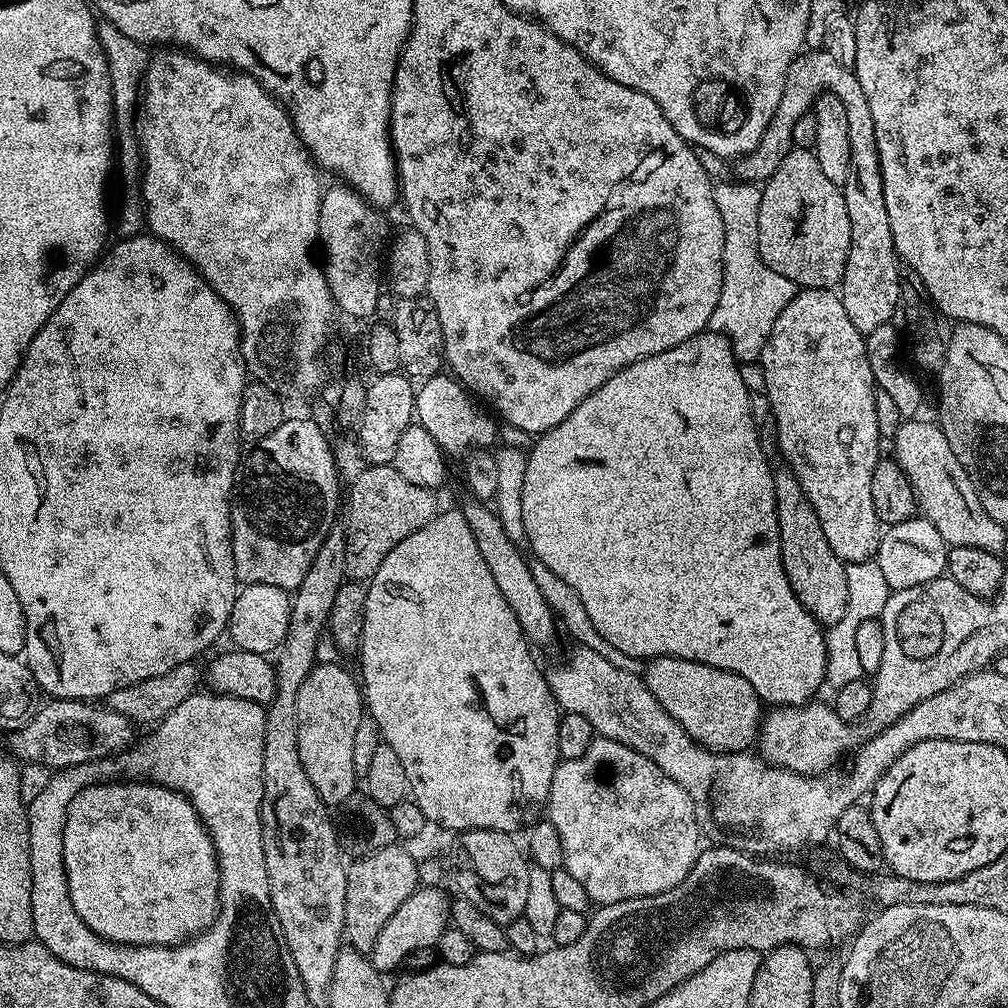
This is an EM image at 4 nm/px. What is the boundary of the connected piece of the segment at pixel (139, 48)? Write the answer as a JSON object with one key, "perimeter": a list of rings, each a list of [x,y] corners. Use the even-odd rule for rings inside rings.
{"perimeter":[[[107,22],[97,23],[96,37],[104,57],[108,63],[108,77],[112,91],[112,119],[114,121],[114,164],[120,168],[120,176],[124,179],[124,209],[120,212],[120,221],[115,221],[114,228],[121,233],[121,237],[141,235],[146,228],[146,213],[142,207],[142,149],[140,141],[136,139],[136,110],[138,107],[138,93],[142,88],[144,69],[148,67],[150,59],[145,45],[134,42],[134,38],[126,38],[118,26]]]}

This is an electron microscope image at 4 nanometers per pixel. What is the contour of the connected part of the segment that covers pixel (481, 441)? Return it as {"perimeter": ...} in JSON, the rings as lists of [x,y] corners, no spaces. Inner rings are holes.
{"perimeter":[[[440,373],[423,381],[417,389],[415,417],[449,457],[465,457],[479,450],[493,447],[496,440],[496,424],[472,402],[471,393],[455,377]]]}

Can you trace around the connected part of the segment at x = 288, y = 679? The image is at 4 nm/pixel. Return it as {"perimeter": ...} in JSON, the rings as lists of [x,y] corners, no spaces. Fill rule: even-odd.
{"perimeter":[[[337,522],[333,524],[331,530],[326,534],[326,538],[322,542],[322,546],[318,546],[318,554],[314,554],[314,562],[310,562],[310,570],[306,570],[306,578],[302,578],[302,582],[294,589],[294,595],[291,597],[292,608],[290,609],[289,630],[285,636],[283,644],[278,649],[278,655],[274,660],[276,669],[276,697],[272,699],[271,704],[267,705],[266,711],[266,738],[264,739],[264,749],[262,750],[262,778],[264,779],[264,797],[260,803],[260,821],[262,822],[262,850],[266,854],[266,874],[270,882],[270,898],[274,906],[274,914],[278,918],[278,922],[282,926],[282,934],[286,938],[286,946],[290,950],[290,958],[294,958],[294,966],[298,966],[298,978],[302,978],[302,986],[308,995],[309,1005],[321,1006],[327,1005],[328,995],[330,994],[330,984],[334,978],[334,962],[338,958],[344,940],[344,911],[346,910],[346,859],[340,853],[340,844],[336,841],[336,828],[332,825],[332,820],[328,817],[330,812],[329,805],[322,802],[322,798],[318,794],[318,790],[314,790],[314,786],[310,782],[310,778],[306,778],[306,770],[302,770],[302,758],[298,758],[298,706],[296,699],[298,698],[298,686],[302,686],[302,682],[306,682],[306,678],[311,674],[312,669],[318,663],[317,645],[322,640],[326,632],[328,623],[328,615],[334,606],[334,597],[338,594],[338,590],[346,583],[346,527],[343,523]]]}

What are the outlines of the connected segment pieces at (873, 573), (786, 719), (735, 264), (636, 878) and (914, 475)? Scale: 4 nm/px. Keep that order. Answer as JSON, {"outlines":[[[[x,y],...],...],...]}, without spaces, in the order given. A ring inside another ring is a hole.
{"outlines":[[[[875,559],[854,562],[846,567],[848,579],[848,605],[846,614],[838,618],[838,622],[827,629],[828,657],[824,678],[829,689],[835,690],[858,679],[856,655],[854,654],[854,634],[858,630],[862,617],[868,618],[880,613],[886,606],[890,595],[888,584],[883,580],[882,571],[876,565]]],[[[809,702],[799,706],[780,706],[763,717],[758,740],[764,743],[763,755],[771,763],[804,775],[819,774],[831,769],[840,752],[853,747],[853,725],[838,718],[835,707]]],[[[752,182],[735,183],[736,184],[717,183],[712,189],[714,202],[718,206],[718,214],[722,214],[722,226],[724,227],[724,249],[722,250],[722,258],[724,259],[724,277],[722,278],[722,294],[718,298],[718,306],[714,306],[714,314],[710,314],[708,328],[713,332],[718,332],[720,335],[725,336],[725,338],[731,342],[732,352],[735,354],[737,361],[756,362],[759,361],[760,351],[766,346],[766,342],[772,334],[774,322],[778,322],[778,314],[782,314],[782,310],[786,310],[788,303],[796,297],[798,286],[794,282],[782,278],[782,274],[778,274],[778,270],[770,270],[770,266],[766,266],[766,262],[760,257],[760,251],[758,250],[758,206],[760,205],[760,188]]],[[[593,739],[591,746],[586,750],[586,754],[582,754],[582,758],[561,760],[556,765],[554,778],[550,782],[546,820],[554,826],[557,837],[560,839],[562,854],[564,855],[563,867],[570,874],[574,874],[574,878],[578,878],[578,882],[582,884],[582,890],[586,890],[589,901],[596,906],[622,902],[639,896],[662,894],[674,886],[678,886],[684,881],[686,874],[690,874],[690,870],[696,865],[696,859],[700,857],[702,851],[702,843],[700,844],[702,833],[696,817],[696,808],[692,805],[692,800],[686,794],[684,787],[678,782],[674,782],[674,778],[667,776],[650,758],[646,758],[638,750],[634,750],[617,740]]],[[[905,419],[892,437],[893,459],[906,474],[907,481],[914,490],[919,513],[940,532],[949,547],[974,546],[987,552],[1001,553],[1006,544],[1005,525],[990,518],[978,504],[969,476],[955,457],[939,423],[924,419]]]]}

